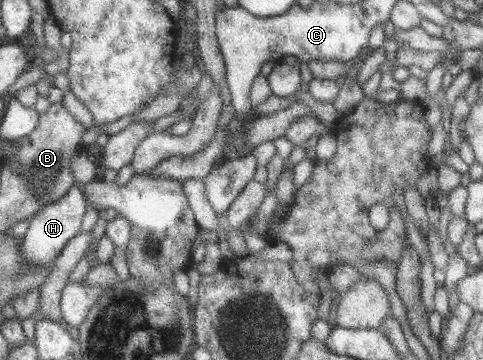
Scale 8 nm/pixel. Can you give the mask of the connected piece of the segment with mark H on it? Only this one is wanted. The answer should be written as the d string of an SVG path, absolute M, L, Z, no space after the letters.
M76 184L66 197L42 208L36 216L31 218L29 229L23 236L21 253L28 260L28 264L30 266L50 266L52 262L56 262L68 244L83 231L82 221L90 208L91 205L81 184Z

